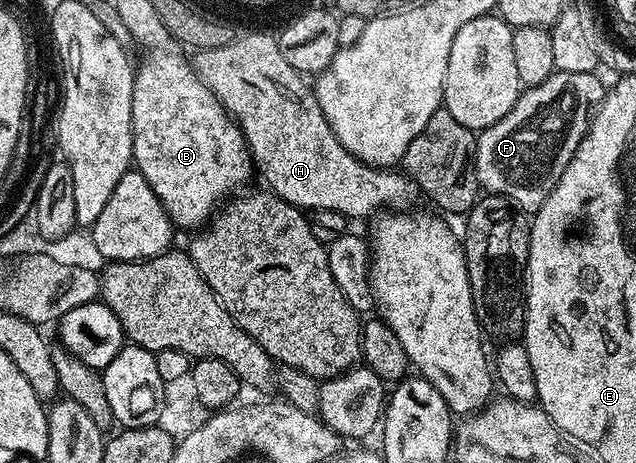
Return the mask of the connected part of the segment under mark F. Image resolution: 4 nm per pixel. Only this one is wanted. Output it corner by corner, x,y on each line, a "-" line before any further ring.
556,71
545,82
520,91
517,102
501,122
482,129
475,141
475,173
480,189
493,196
512,200
521,211
538,212
557,186
565,166
577,154
591,117
603,103
605,84
594,71
565,73

